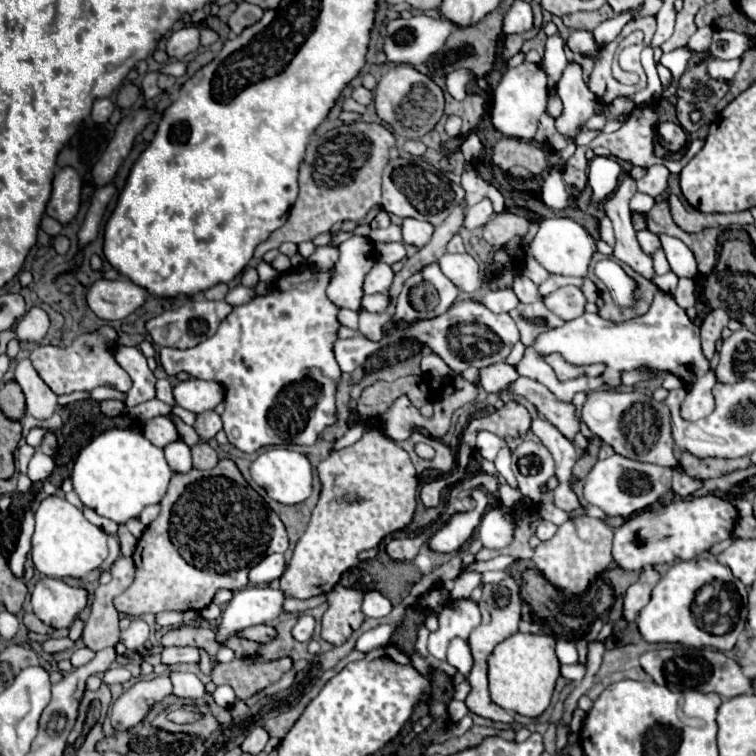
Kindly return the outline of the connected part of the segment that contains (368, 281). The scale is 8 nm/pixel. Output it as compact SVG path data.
M376 262L372 266L372 270L366 274L362 290L364 294L376 294L376 292L388 292L390 284L394 280L394 272L388 264L384 262Z

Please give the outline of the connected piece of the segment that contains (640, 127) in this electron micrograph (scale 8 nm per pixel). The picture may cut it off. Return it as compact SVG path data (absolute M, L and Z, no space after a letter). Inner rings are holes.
M636 106L628 116L624 126L612 134L600 134L590 142L590 148L606 148L618 160L630 160L634 166L650 168L652 164L664 164L666 160L656 158L650 150L654 148L658 116L650 106ZM646 152L646 154L634 154ZM634 156L634 158L628 158Z

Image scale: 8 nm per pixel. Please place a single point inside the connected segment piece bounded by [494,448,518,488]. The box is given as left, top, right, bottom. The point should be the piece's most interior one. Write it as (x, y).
(502, 462)

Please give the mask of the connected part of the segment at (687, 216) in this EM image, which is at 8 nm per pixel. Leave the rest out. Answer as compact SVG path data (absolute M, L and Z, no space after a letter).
M670 196L670 206L672 206L672 216L682 218L682 230L686 232L700 232L704 228L714 228L714 226L730 226L730 224L752 224L754 218L750 210L744 212L734 212L734 214L704 214L700 210L686 210L676 196Z

